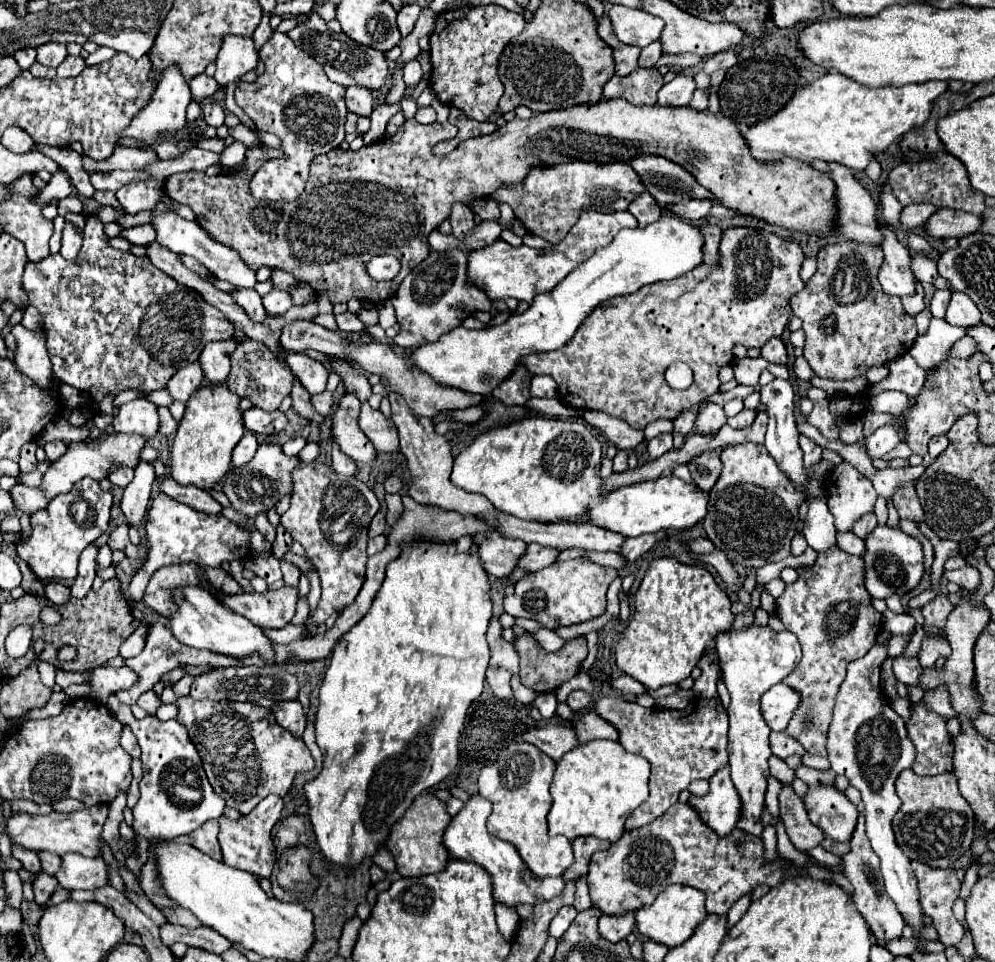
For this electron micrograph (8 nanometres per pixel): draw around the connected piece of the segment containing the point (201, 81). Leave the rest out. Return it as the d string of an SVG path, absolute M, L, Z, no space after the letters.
M201 75L201 77L195 77L191 83L189 83L189 89L191 89L191 101L195 103L201 103L203 99L211 97L219 85L213 77L207 77L207 75Z

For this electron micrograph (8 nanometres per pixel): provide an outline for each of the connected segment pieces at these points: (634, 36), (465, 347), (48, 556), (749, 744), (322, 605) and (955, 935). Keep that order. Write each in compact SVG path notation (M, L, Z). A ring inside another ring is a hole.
M623 5L611 7L611 21L613 21L615 35L621 43L635 45L641 49L657 41L663 31L663 21L659 17Z
M661 215L661 219L645 227L621 229L607 247L597 249L591 259L573 269L557 289L537 295L527 311L511 315L503 325L481 331L461 325L439 341L413 349L411 363L427 371L437 383L487 397L515 371L521 357L555 351L569 343L585 317L603 301L617 295L631 295L643 285L675 279L703 263L701 247L703 237L699 227L675 215Z
M85 479L85 499L79 497L81 491L71 491L67 495L55 497L45 511L37 511L31 515L31 539L27 543L19 543L17 553L19 557L33 569L33 573L45 581L45 579L67 579L73 581L77 577L77 561L81 551L91 545L101 533L109 527L109 511L113 505L113 495L109 491L103 491L97 481ZM85 501L85 505L91 509L91 515L85 517L85 521L77 521L71 515L71 505Z
M749 625L741 631L721 631L715 637L715 649L721 659L721 675L727 691L731 695L729 707L729 767L731 767L731 781L741 797L741 817L737 821L737 829L745 835L761 837L763 831L763 807L765 807L765 789L769 767L767 759L771 757L769 749L769 733L759 701L761 695L781 683L787 677L797 661L801 659L801 647L793 633L789 631L773 631L769 625Z
M321 461L297 465L291 477L291 507L281 515L281 525L303 545L307 559L319 569L323 595L311 623L321 625L333 611L341 613L351 605L365 581L367 529L379 511L379 501L363 481L339 475Z
M913 861L913 871L919 881L919 901L923 913L933 919L933 925L943 943L959 943L963 925L953 915L953 903L959 895L959 879L953 869L935 869Z

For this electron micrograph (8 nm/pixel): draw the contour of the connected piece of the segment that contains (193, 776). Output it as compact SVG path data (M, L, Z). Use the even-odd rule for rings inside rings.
M117 695L109 697L107 709L123 723L129 725L137 743L141 747L143 779L141 779L141 797L133 807L133 830L149 841L153 839L173 839L193 829L201 827L209 819L217 819L225 811L225 801L213 791L207 781L207 775L201 767L201 757L191 743L185 725L179 721L159 721L157 717L145 717L137 721L131 715L131 709L119 703Z

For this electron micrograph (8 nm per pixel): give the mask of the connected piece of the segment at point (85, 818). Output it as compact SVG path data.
M93 805L89 809L81 809L75 813L57 813L51 811L49 815L11 815L9 819L3 819L3 829L9 831L9 837L13 843L23 845L31 851L51 851L57 855L65 853L79 853L85 857L101 857L101 829L107 819L107 807L105 805Z

